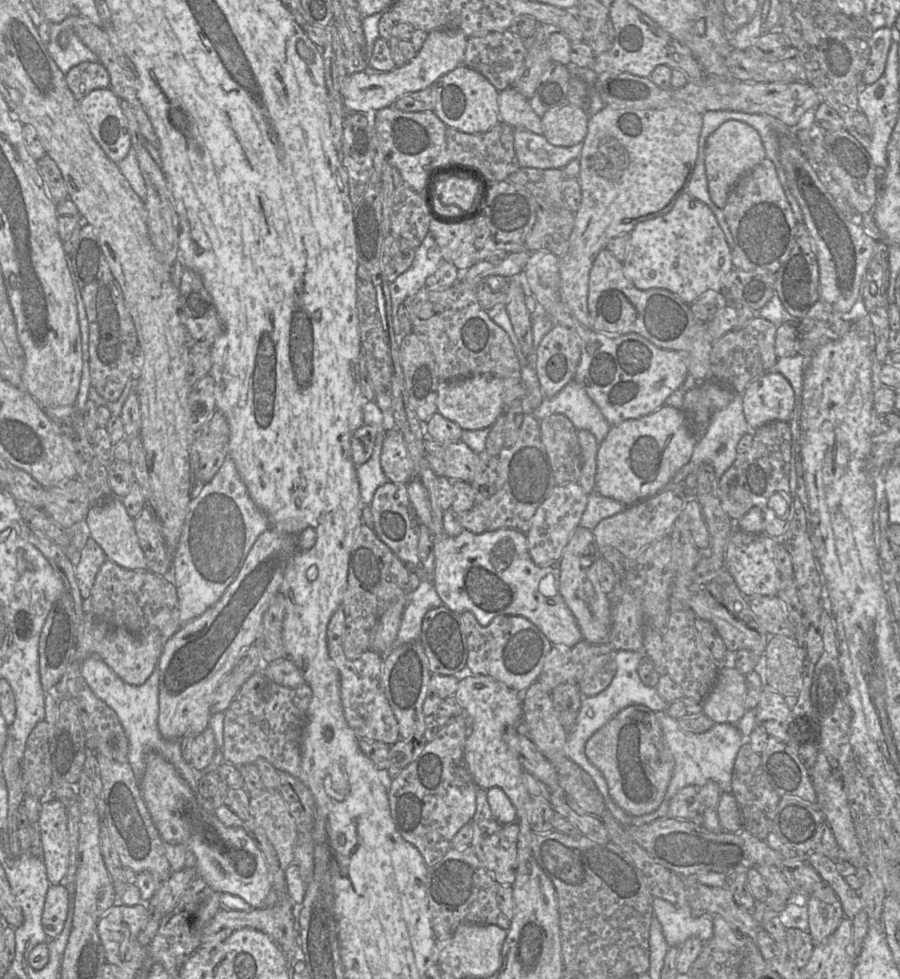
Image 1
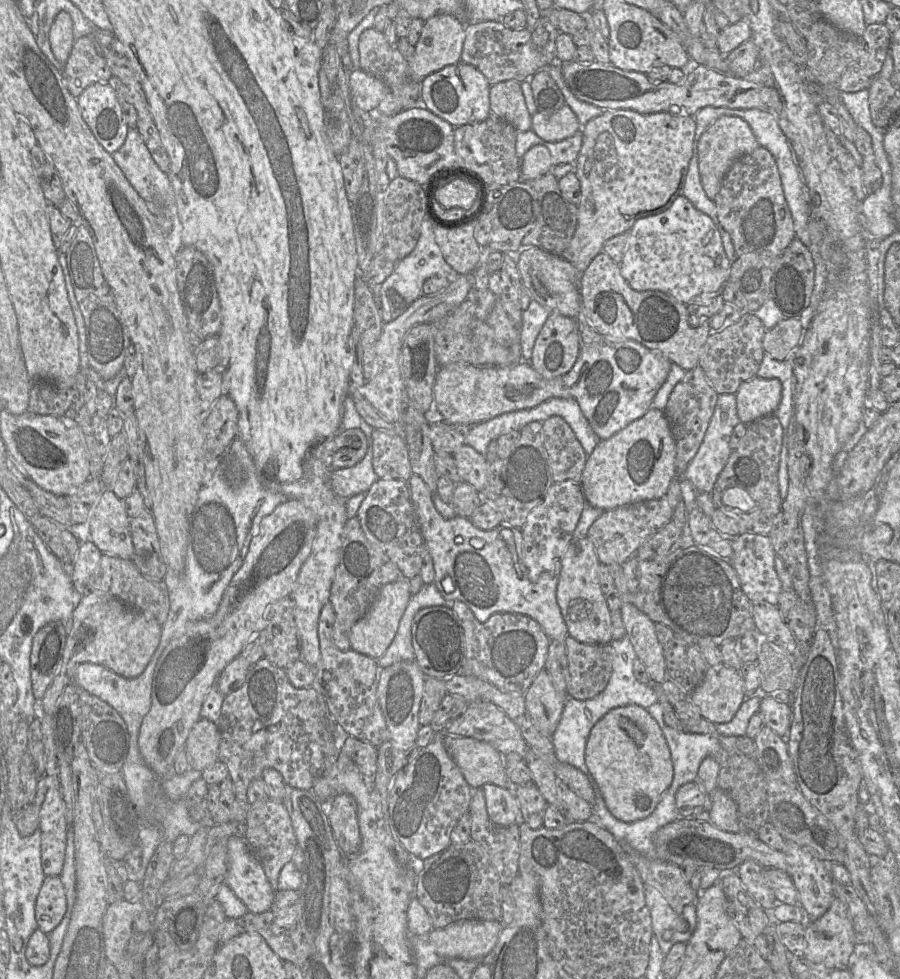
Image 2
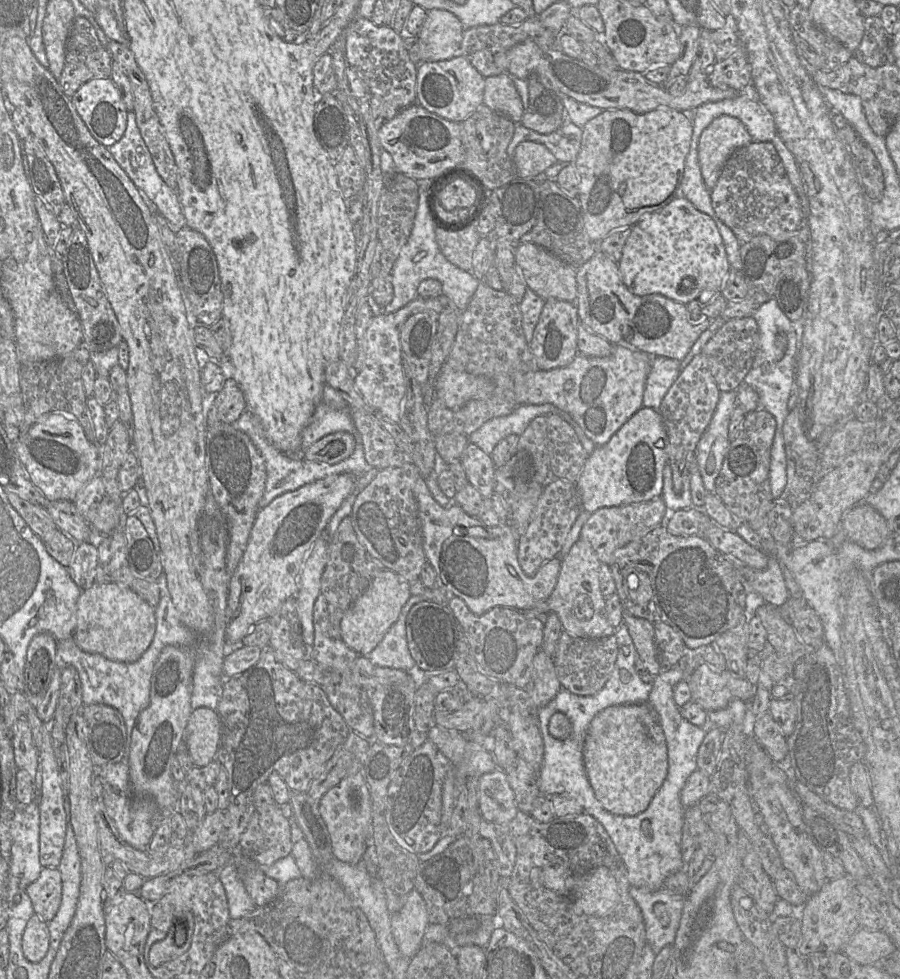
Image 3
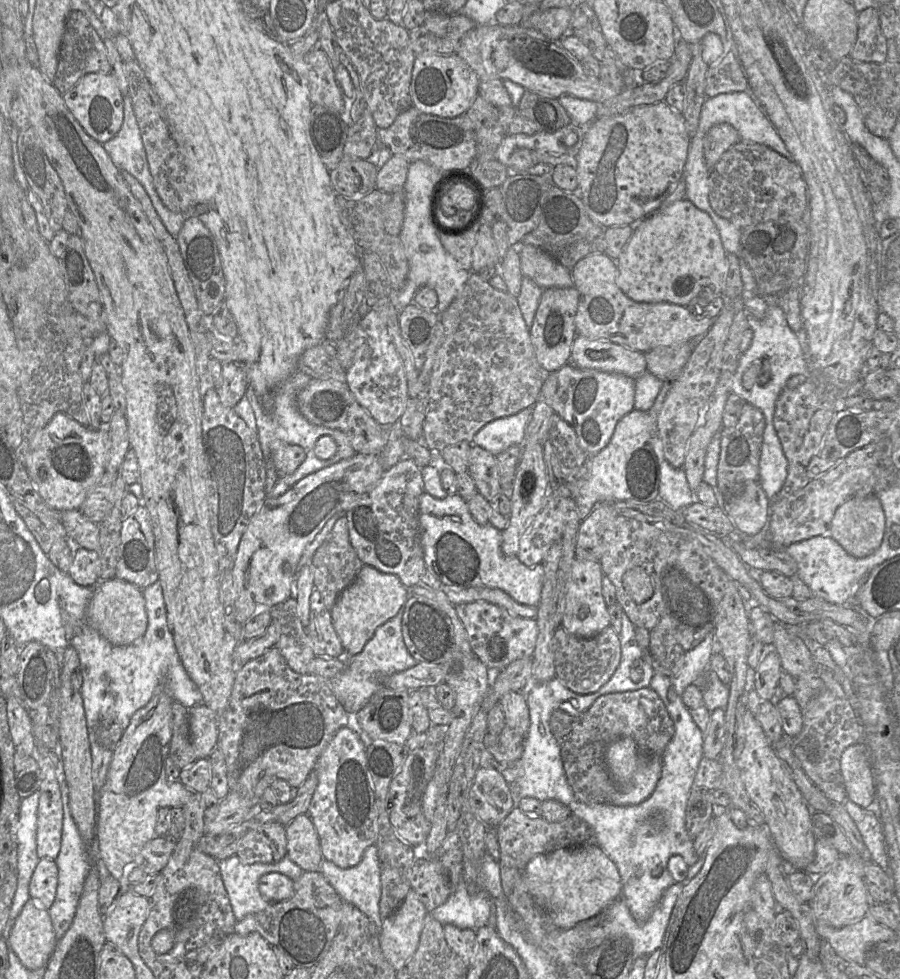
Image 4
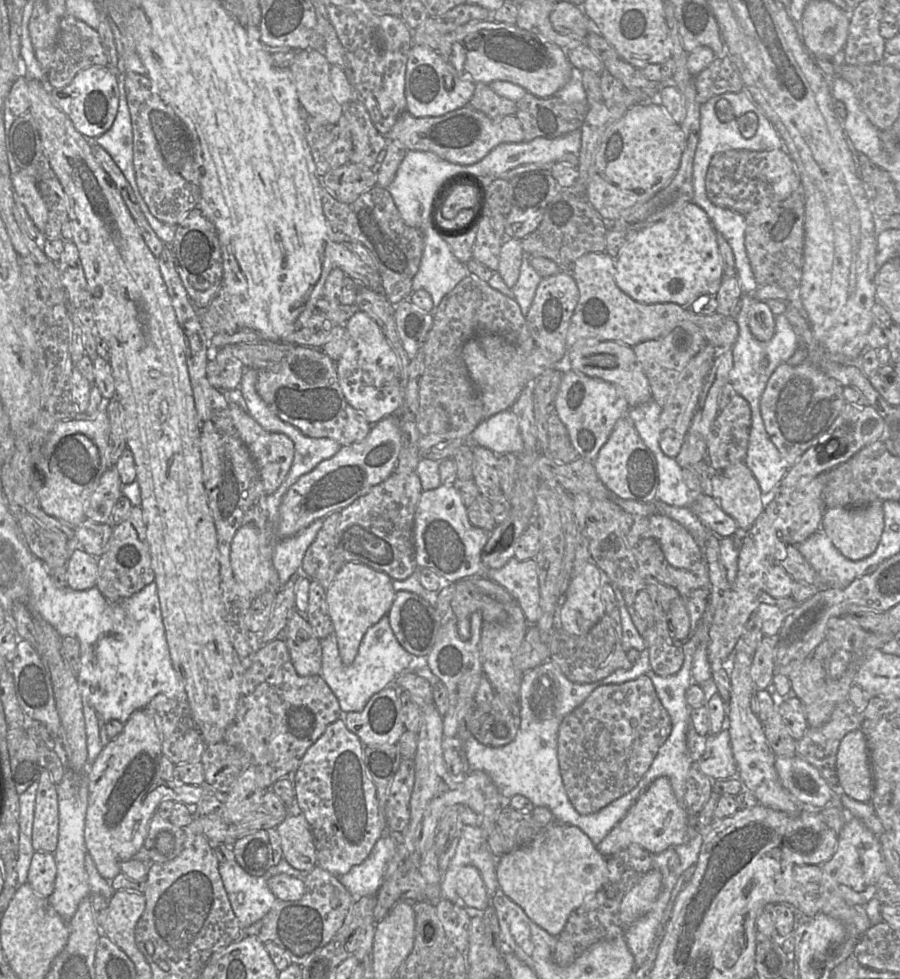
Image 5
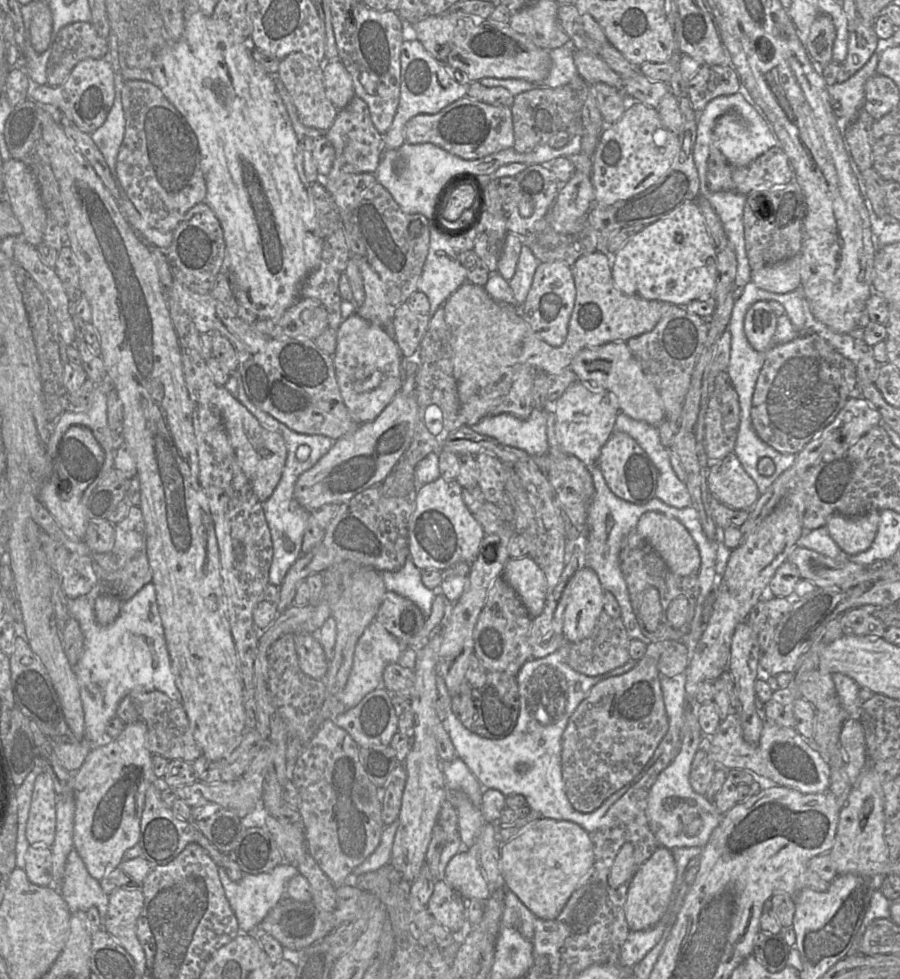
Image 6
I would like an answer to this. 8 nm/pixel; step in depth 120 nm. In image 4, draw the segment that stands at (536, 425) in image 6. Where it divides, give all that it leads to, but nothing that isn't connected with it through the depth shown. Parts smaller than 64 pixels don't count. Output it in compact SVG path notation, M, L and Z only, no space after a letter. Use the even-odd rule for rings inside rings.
M527 407L516 414L487 423L475 434L472 445L484 448L495 457L512 445L523 446L532 412L533 407Z

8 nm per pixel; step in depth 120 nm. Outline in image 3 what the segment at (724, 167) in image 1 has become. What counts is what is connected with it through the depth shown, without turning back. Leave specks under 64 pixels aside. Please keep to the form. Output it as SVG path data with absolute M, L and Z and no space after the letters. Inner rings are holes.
M719 116L703 130L698 141L698 159L704 183L710 191L715 187L728 158L738 148L751 142L752 138L743 123L733 116Z

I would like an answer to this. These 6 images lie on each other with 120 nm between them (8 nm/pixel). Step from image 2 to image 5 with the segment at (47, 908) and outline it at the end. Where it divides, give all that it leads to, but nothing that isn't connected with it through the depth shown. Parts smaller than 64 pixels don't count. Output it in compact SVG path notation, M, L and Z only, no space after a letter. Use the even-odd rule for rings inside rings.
M35 851L28 870L27 883L44 898L49 898L54 890L56 864L51 852Z

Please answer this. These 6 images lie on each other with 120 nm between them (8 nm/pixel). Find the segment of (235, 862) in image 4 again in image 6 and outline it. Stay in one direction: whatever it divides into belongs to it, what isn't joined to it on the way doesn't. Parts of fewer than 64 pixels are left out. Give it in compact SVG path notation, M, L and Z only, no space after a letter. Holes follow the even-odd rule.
M282 863L266 873L258 875L244 874L242 879L237 882L229 878L224 867L218 868L218 874L225 896L236 916L240 932L254 933L274 906L286 896L288 882L299 872L295 866Z

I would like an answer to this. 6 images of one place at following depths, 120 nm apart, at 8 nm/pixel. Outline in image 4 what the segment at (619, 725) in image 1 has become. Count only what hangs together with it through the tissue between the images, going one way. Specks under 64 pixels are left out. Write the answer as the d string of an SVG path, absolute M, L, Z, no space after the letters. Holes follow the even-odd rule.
M630 737L613 741L605 750L604 759L615 785L615 791L608 803L616 806L638 805L653 793L662 773L662 760L659 755L643 754Z

